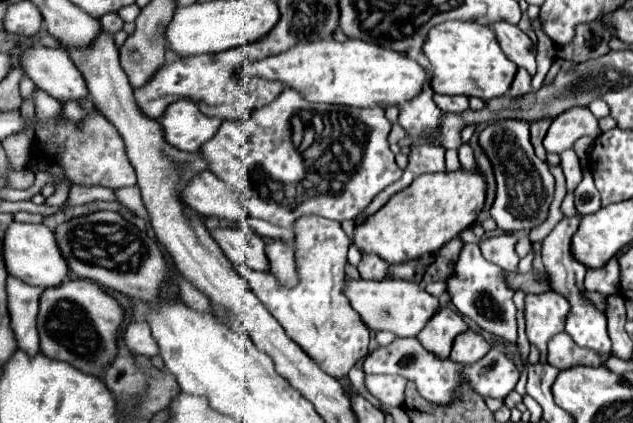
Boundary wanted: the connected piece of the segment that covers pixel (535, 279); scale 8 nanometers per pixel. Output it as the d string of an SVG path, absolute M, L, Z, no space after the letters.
M534 242L532 244L532 250L534 250L534 262L532 262L532 272L530 274L506 274L506 280L508 284L518 290L522 288L526 294L538 294L538 292L548 292L550 290L550 284L548 284L548 278L544 274L544 268L542 268L542 258L540 258L540 242Z

